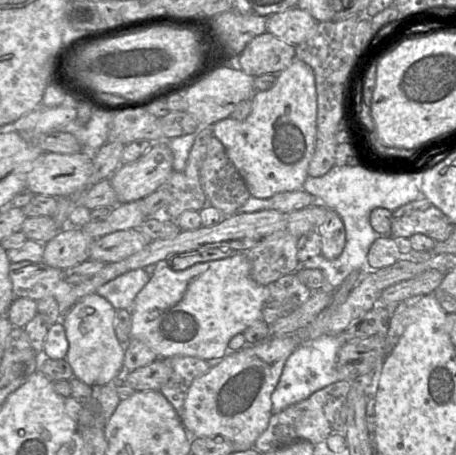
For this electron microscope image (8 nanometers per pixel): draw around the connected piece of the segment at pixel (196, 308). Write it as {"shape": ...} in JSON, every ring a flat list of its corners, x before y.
{"shape":[[246,252,198,263,181,271,163,266,156,268,134,300,130,337,142,341,157,358,192,356,204,359,210,366,214,366,227,355,228,343,235,335,243,333,254,322,262,319,262,307,268,298,268,287,258,284,251,277,251,263]]}

